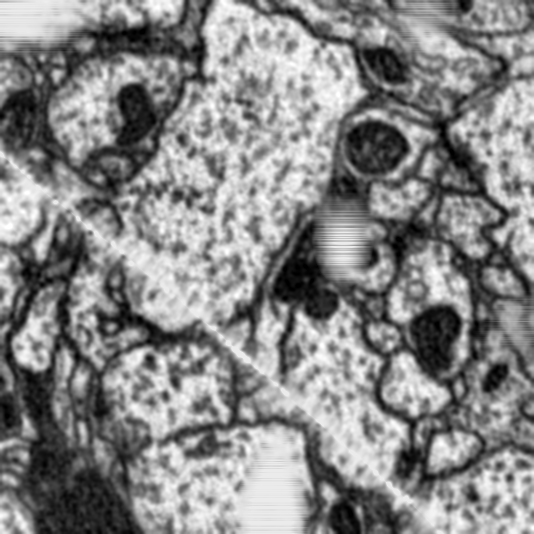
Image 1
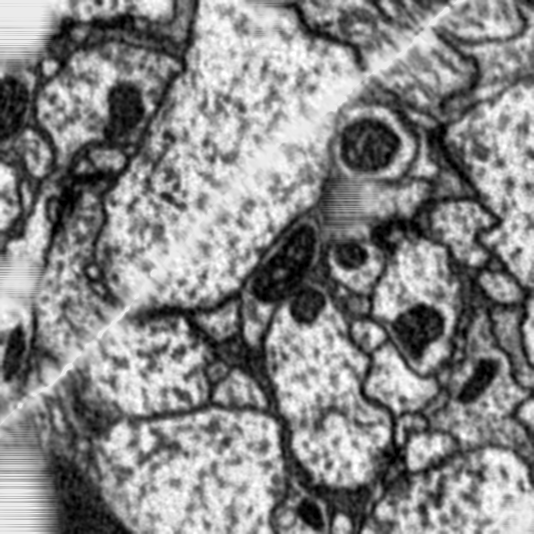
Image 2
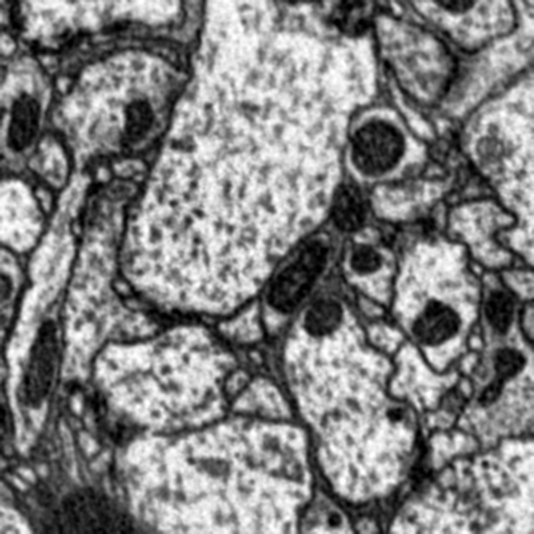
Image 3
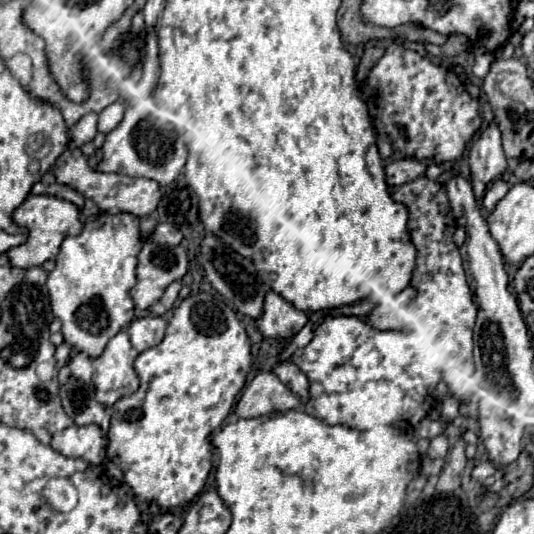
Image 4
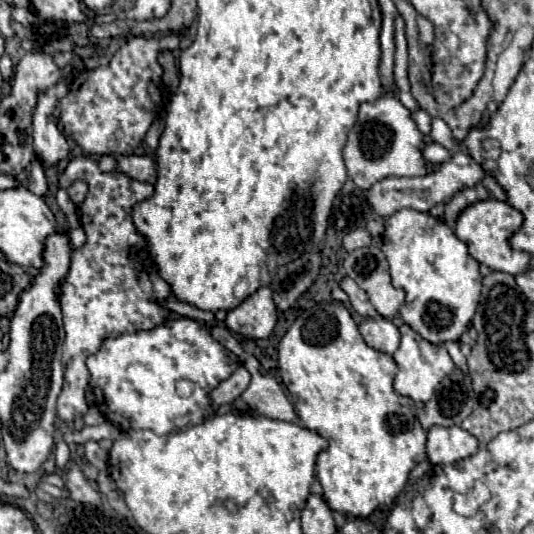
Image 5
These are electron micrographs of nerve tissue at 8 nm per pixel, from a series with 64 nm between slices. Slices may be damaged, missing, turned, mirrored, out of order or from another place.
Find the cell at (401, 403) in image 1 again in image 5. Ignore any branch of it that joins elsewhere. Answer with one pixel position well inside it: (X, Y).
(422, 365)

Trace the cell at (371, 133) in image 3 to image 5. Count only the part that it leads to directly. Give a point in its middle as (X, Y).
(385, 142)

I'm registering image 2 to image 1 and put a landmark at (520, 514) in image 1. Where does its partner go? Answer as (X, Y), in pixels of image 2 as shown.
(496, 520)

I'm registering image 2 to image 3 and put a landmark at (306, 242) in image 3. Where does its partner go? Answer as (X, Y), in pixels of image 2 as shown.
(292, 234)

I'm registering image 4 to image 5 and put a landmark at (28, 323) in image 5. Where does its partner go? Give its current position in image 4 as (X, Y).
(509, 326)

